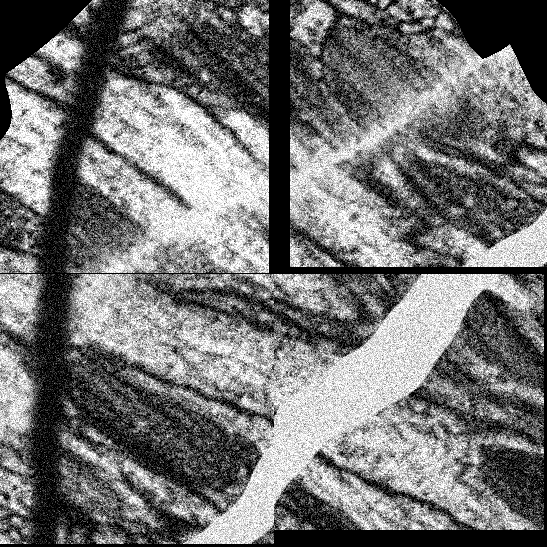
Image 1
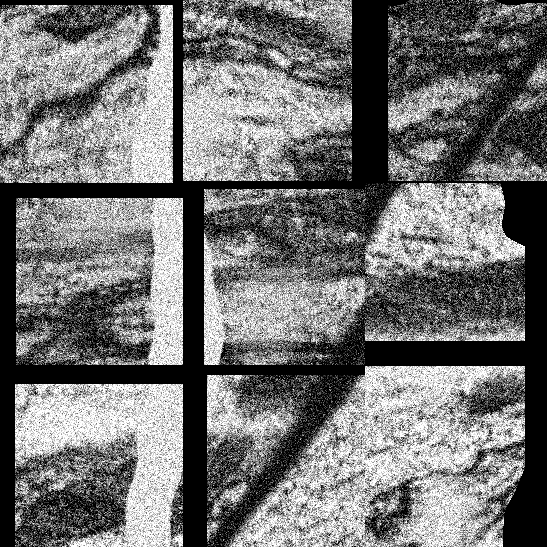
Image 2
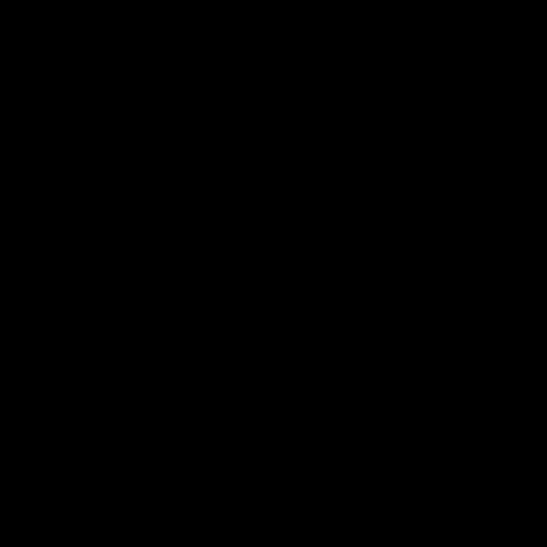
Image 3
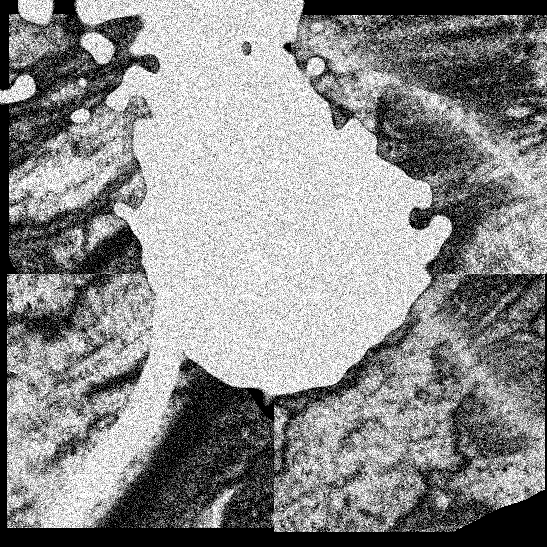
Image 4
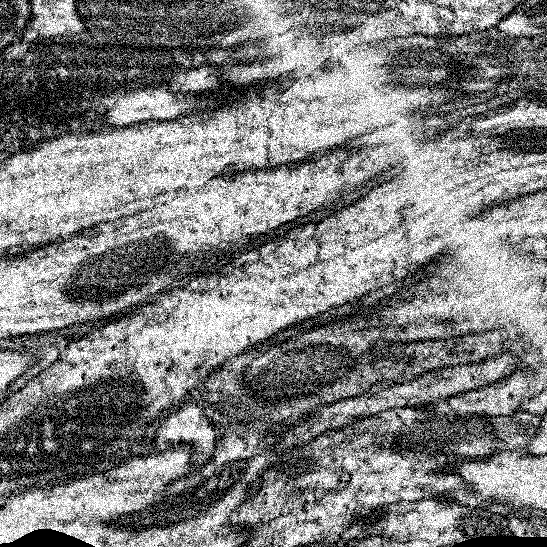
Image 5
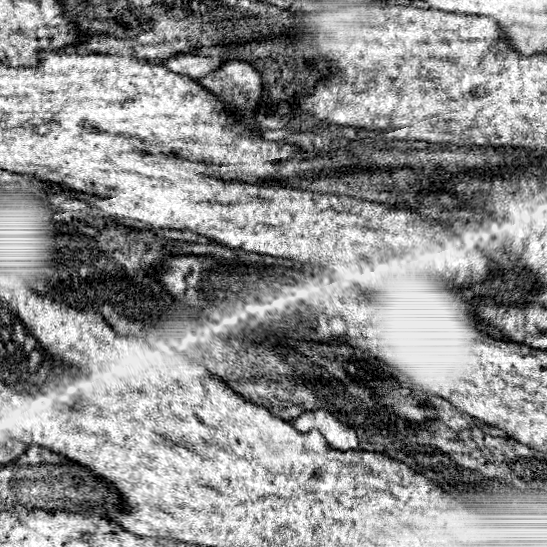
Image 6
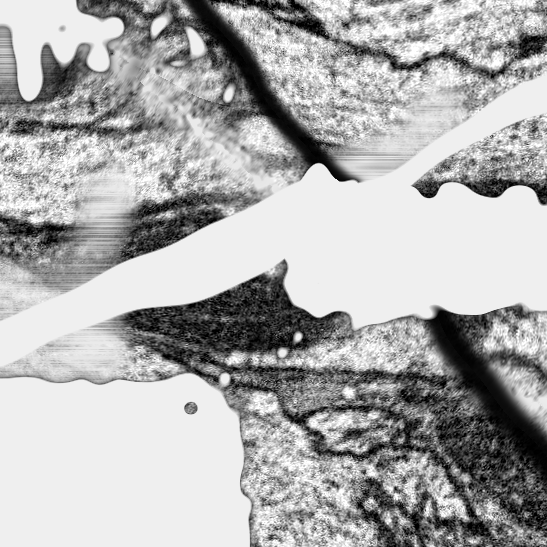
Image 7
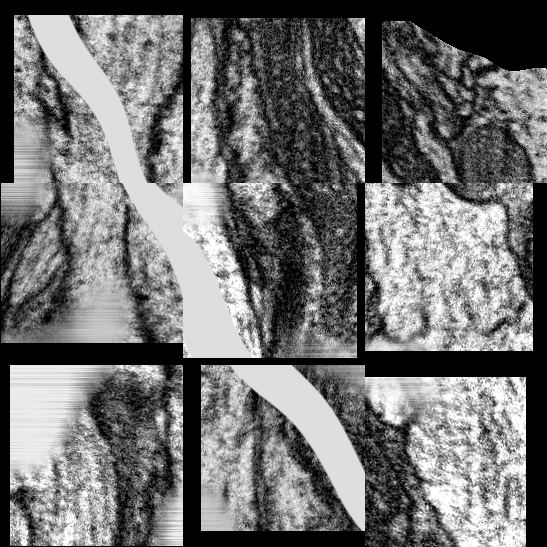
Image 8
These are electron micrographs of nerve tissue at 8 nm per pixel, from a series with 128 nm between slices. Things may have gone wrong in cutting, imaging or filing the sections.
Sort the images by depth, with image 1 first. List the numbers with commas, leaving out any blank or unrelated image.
1, 5, 4, 8, 6, 2, 7

